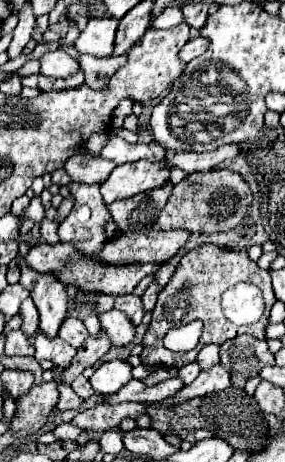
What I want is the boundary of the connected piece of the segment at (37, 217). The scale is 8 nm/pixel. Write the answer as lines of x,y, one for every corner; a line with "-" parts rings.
34,198
34,200
30,202
30,206
26,208
24,216
30,218
32,222
36,222
36,224
44,218
44,208
42,208
42,204
40,204
40,198

